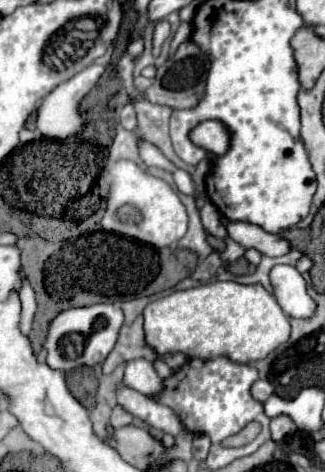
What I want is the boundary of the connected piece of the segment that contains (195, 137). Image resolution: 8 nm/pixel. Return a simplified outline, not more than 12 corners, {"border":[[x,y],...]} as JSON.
{"border":[[201,121],[189,139],[213,157],[229,149],[229,133],[221,121]]}

